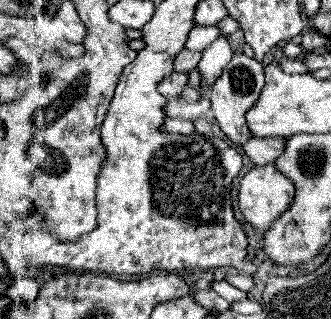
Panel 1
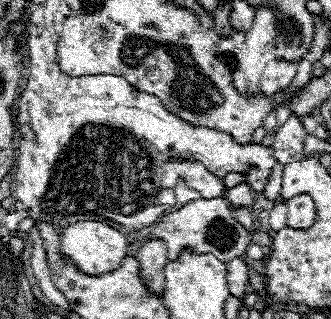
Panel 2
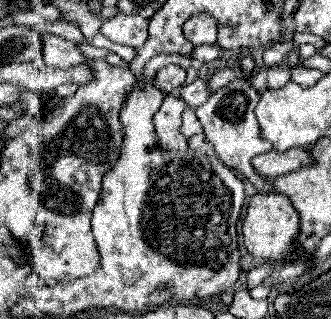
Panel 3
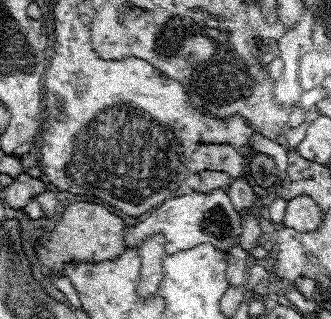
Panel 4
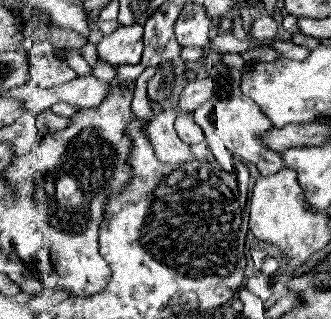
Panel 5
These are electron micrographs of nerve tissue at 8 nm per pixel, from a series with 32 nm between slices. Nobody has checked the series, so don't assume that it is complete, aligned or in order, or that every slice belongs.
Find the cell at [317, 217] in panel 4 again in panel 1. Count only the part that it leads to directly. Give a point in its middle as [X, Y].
[209, 12]

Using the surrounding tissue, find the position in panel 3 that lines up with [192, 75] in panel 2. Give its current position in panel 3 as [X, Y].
[69, 136]

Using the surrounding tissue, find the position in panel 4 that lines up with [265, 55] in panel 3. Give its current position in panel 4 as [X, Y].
[260, 269]

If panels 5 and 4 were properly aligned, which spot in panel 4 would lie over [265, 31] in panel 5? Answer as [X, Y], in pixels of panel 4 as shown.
[256, 279]

